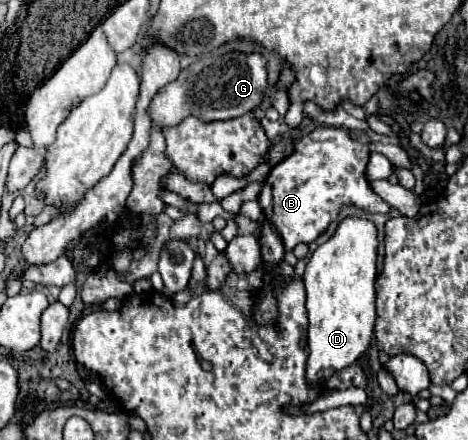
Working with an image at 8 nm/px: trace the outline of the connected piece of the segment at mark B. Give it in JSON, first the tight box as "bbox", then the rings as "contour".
{"bbox":[258,126,413,250],"contour":[[[324,126],[306,134],[296,144],[294,152],[270,170],[258,196],[258,204],[282,236],[286,250],[292,250],[300,242],[310,244],[312,240],[316,240],[338,216],[340,206],[344,204],[364,208],[368,212],[390,212],[390,206],[372,192],[368,180],[364,178],[368,158],[374,152],[386,156],[394,167],[411,170],[413,166],[408,154],[399,145],[380,144],[372,140],[360,142],[352,138],[352,134],[344,128]]]}

